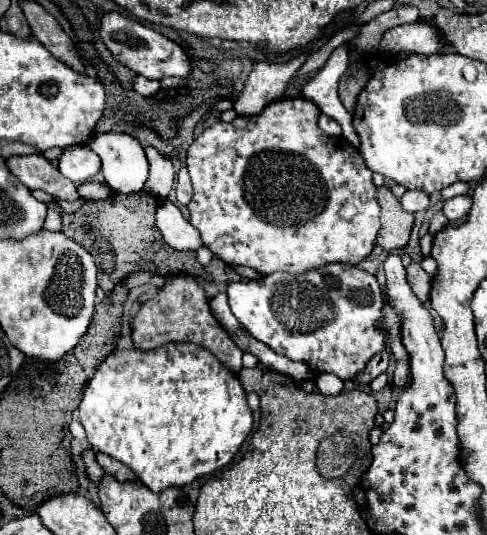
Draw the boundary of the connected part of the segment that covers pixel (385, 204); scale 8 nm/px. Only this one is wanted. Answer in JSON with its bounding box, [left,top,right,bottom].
[377,185,413,251]

